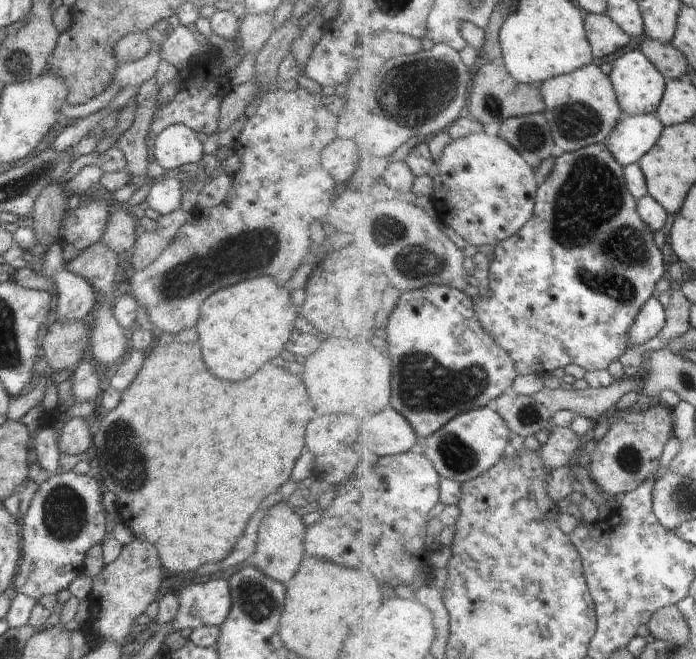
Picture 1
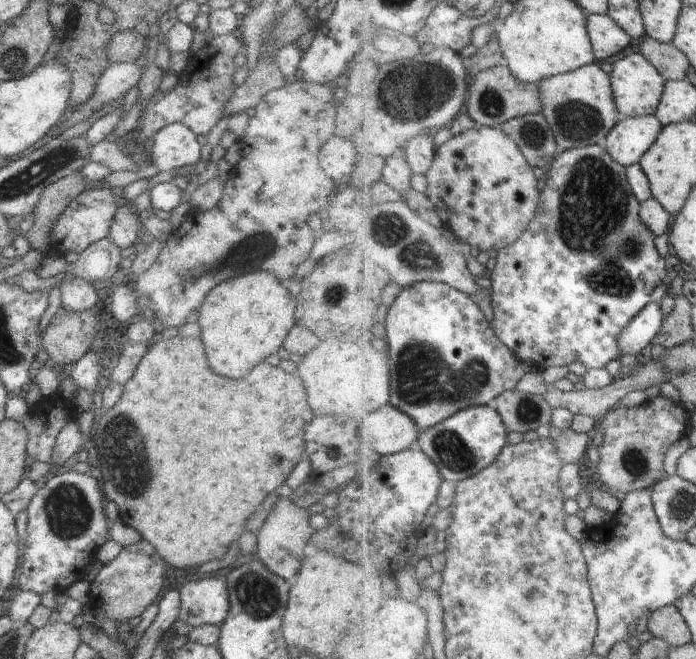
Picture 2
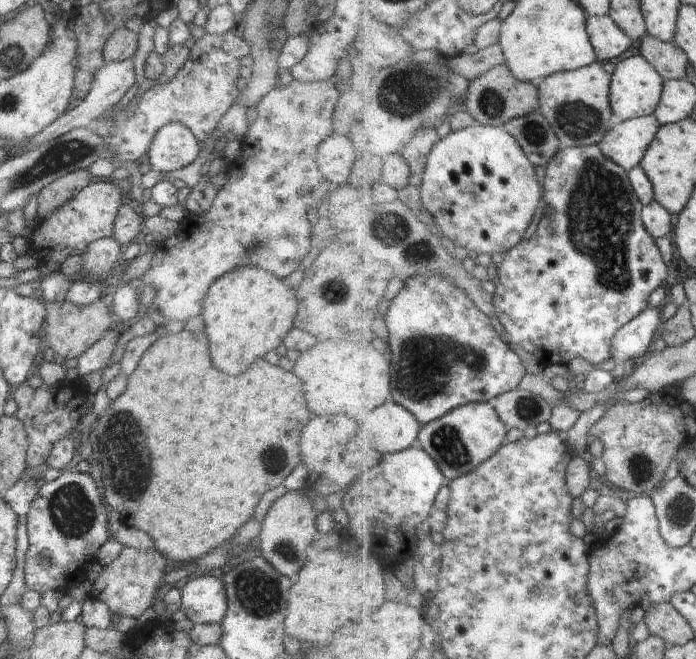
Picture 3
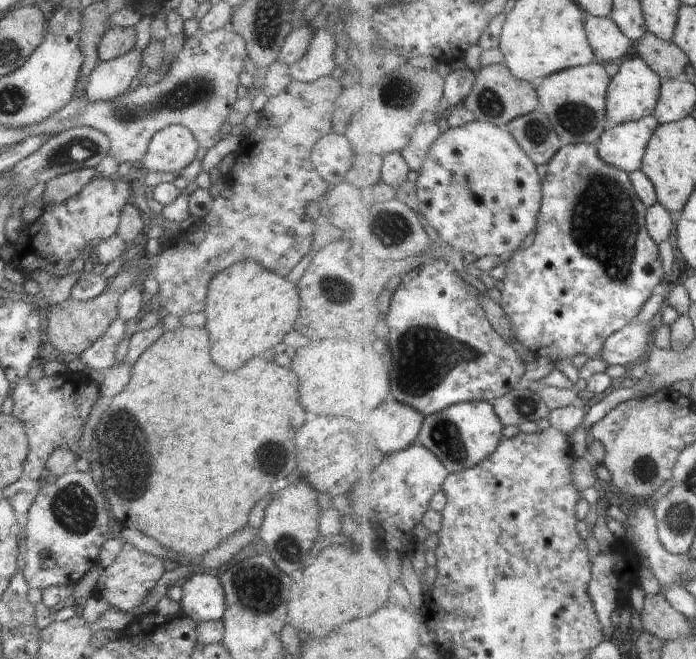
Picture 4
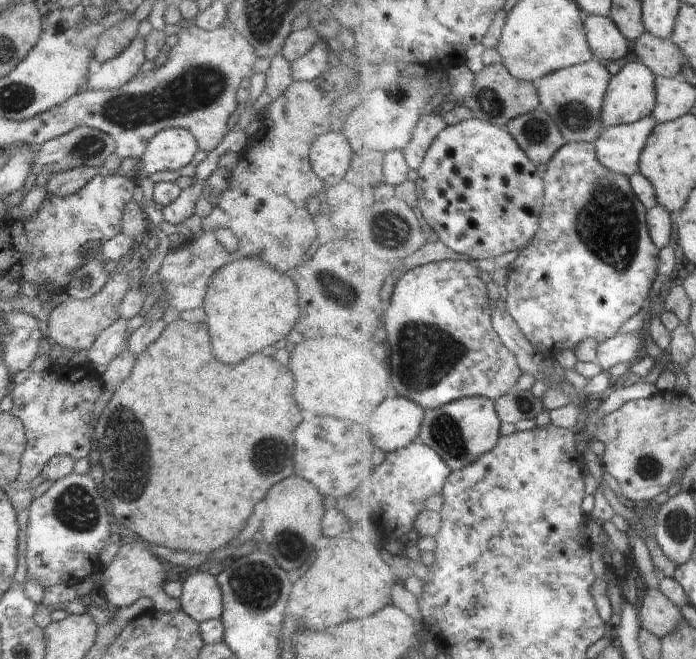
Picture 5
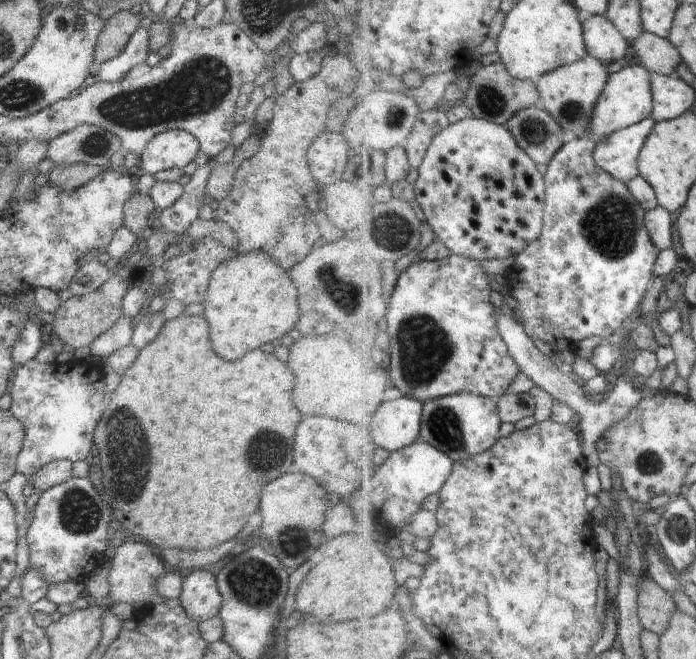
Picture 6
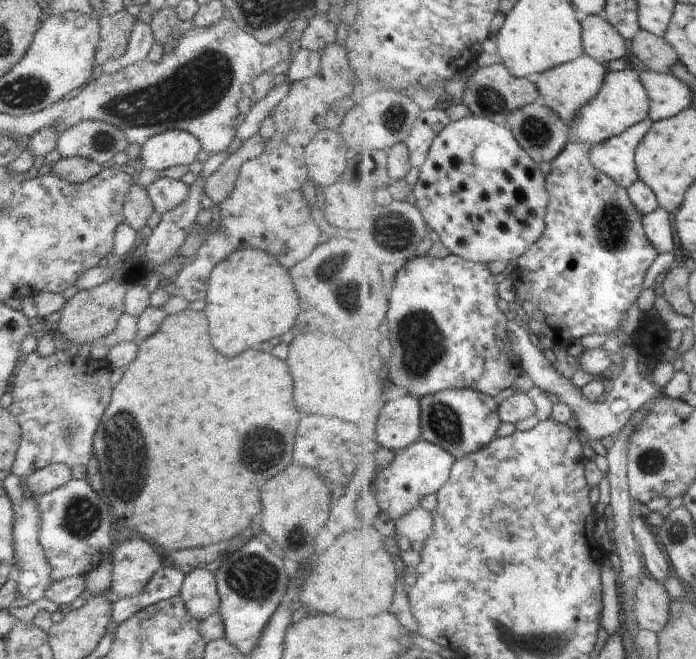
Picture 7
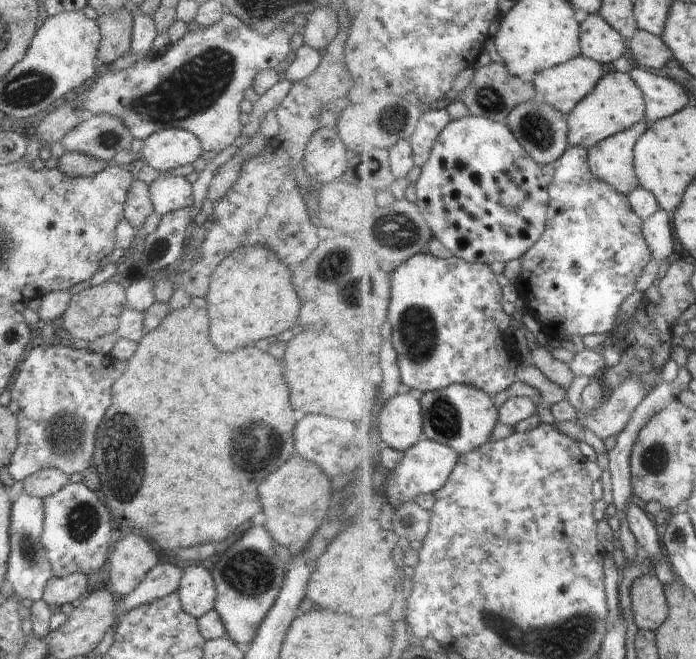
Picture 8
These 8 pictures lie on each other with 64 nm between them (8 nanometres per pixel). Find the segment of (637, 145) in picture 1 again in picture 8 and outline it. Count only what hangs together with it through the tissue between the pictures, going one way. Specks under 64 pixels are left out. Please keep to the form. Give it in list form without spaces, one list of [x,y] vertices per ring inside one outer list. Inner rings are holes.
[[[648,119],[642,120],[632,128],[593,146],[589,150],[592,172],[625,195],[636,190],[641,180],[635,166],[635,149],[651,123]]]

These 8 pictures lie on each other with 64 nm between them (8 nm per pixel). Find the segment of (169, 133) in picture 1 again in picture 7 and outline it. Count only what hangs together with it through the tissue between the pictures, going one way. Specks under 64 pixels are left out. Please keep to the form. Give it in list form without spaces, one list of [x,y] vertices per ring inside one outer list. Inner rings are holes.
[[[178,129],[151,136],[141,146],[140,154],[145,168],[158,172],[177,166],[189,166],[204,157],[200,141],[193,134]]]

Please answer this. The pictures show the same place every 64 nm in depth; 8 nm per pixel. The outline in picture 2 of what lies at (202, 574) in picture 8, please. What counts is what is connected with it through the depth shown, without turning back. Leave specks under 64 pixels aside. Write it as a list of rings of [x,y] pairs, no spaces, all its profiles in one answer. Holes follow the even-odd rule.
[[[218,578],[187,582],[180,590],[181,607],[177,621],[197,627],[221,625],[230,606],[227,584]]]

